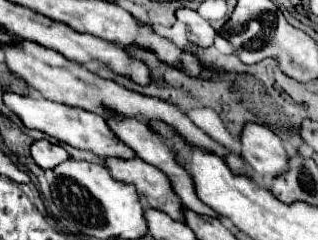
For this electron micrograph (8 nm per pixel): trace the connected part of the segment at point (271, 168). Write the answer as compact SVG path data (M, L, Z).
M250 121L242 129L242 159L258 175L276 177L288 169L288 155L282 147L280 137L266 125Z

